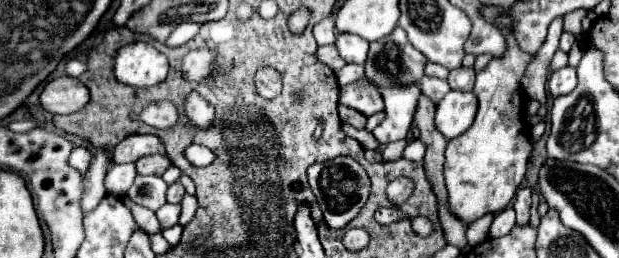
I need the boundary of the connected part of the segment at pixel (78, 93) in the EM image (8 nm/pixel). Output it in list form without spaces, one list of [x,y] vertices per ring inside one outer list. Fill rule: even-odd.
[[[61,76],[43,88],[39,102],[51,114],[73,114],[89,102],[89,90],[77,78]]]

